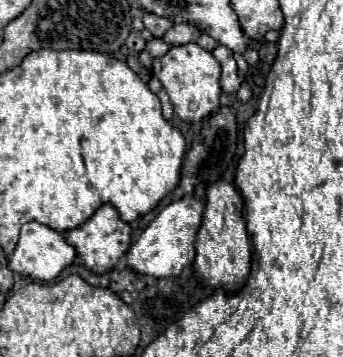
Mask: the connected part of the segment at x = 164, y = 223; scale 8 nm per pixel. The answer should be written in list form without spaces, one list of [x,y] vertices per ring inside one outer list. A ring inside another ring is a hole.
[[[183,196],[181,200],[165,206],[127,250],[127,266],[139,274],[147,274],[153,278],[177,278],[185,266],[193,264],[195,238],[201,224],[203,208],[205,204],[193,196]]]

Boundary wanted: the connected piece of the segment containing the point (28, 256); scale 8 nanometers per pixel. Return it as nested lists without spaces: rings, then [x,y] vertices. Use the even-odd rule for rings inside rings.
[[[27,222],[21,228],[21,236],[19,236],[15,252],[9,258],[9,268],[17,274],[25,274],[25,276],[49,282],[49,280],[57,278],[61,274],[61,270],[73,262],[75,254],[77,254],[75,248],[71,244],[67,244],[67,240],[61,232],[57,232],[49,226],[43,226],[39,222]]]

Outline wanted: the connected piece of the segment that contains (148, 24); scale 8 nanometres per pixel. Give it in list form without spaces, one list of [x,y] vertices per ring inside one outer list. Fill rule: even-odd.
[[[145,14],[145,16],[143,16],[143,24],[145,24],[145,28],[147,28],[155,38],[161,38],[161,36],[173,26],[171,20],[161,18],[161,16],[155,16],[155,14]]]

